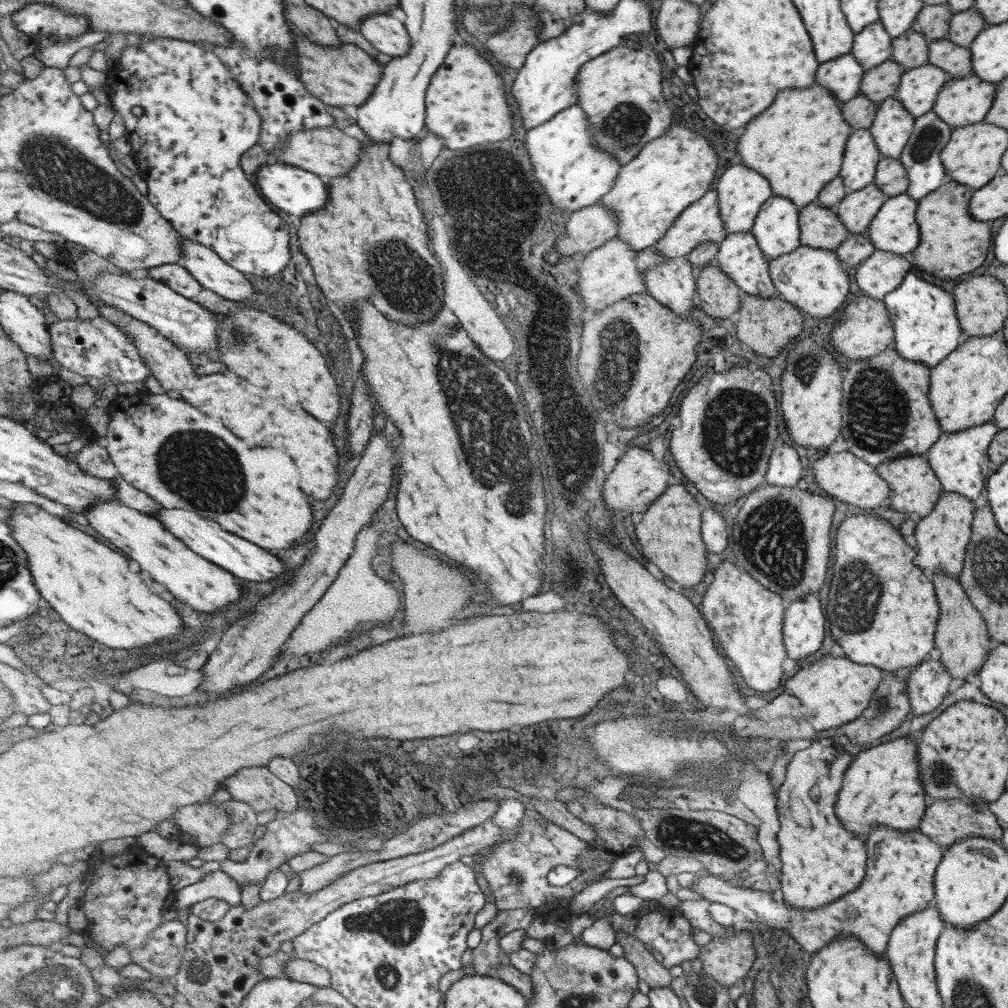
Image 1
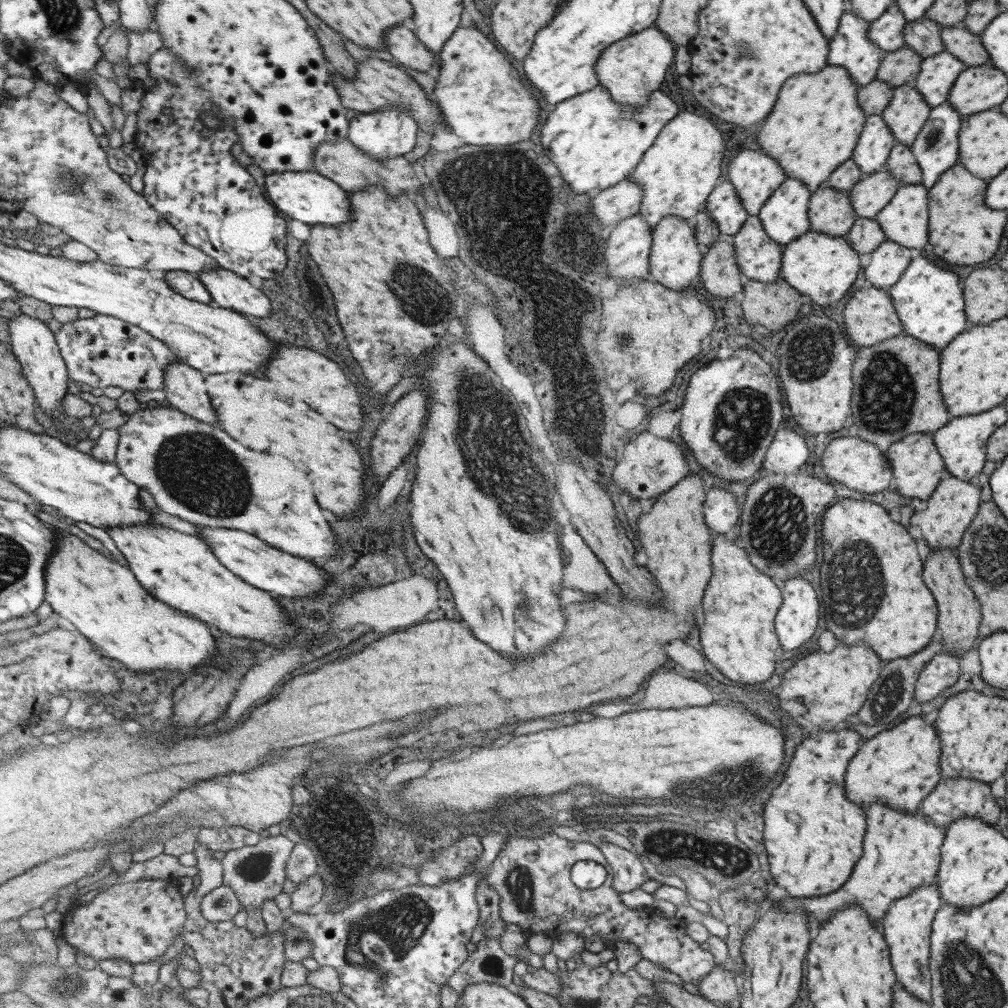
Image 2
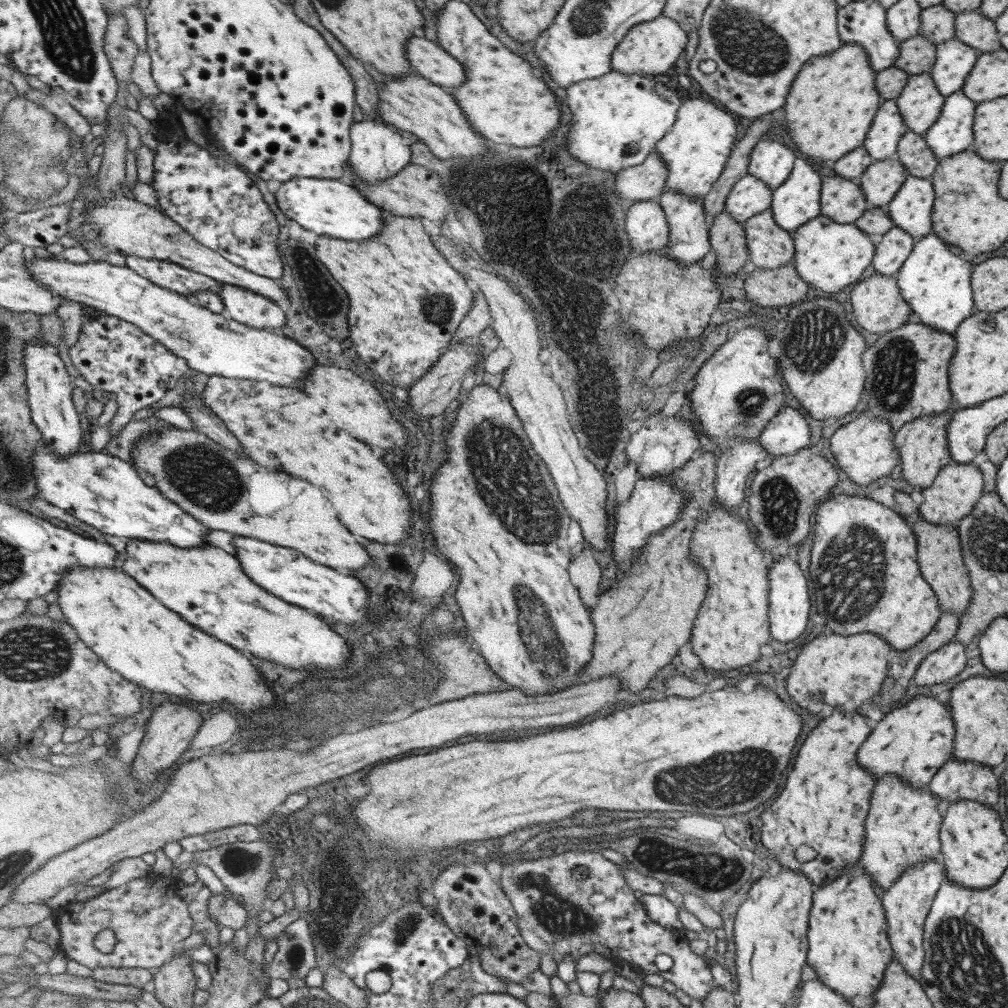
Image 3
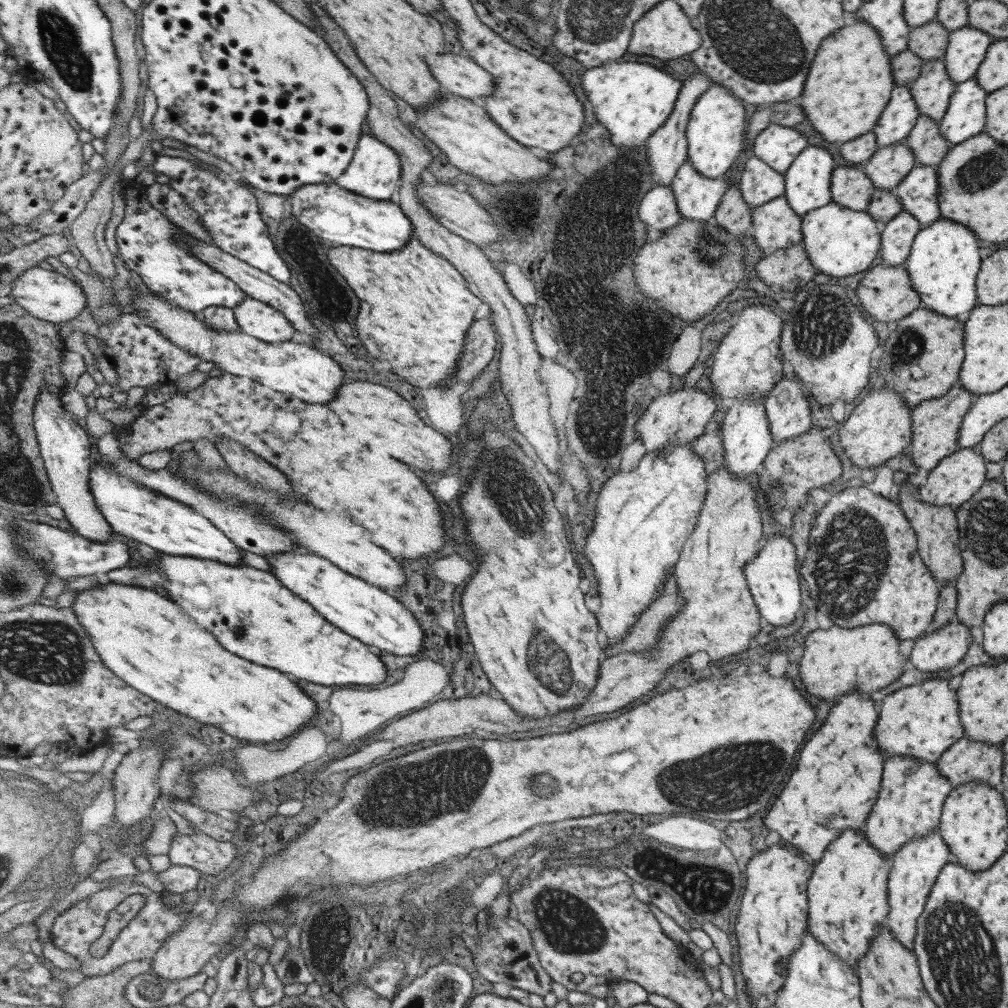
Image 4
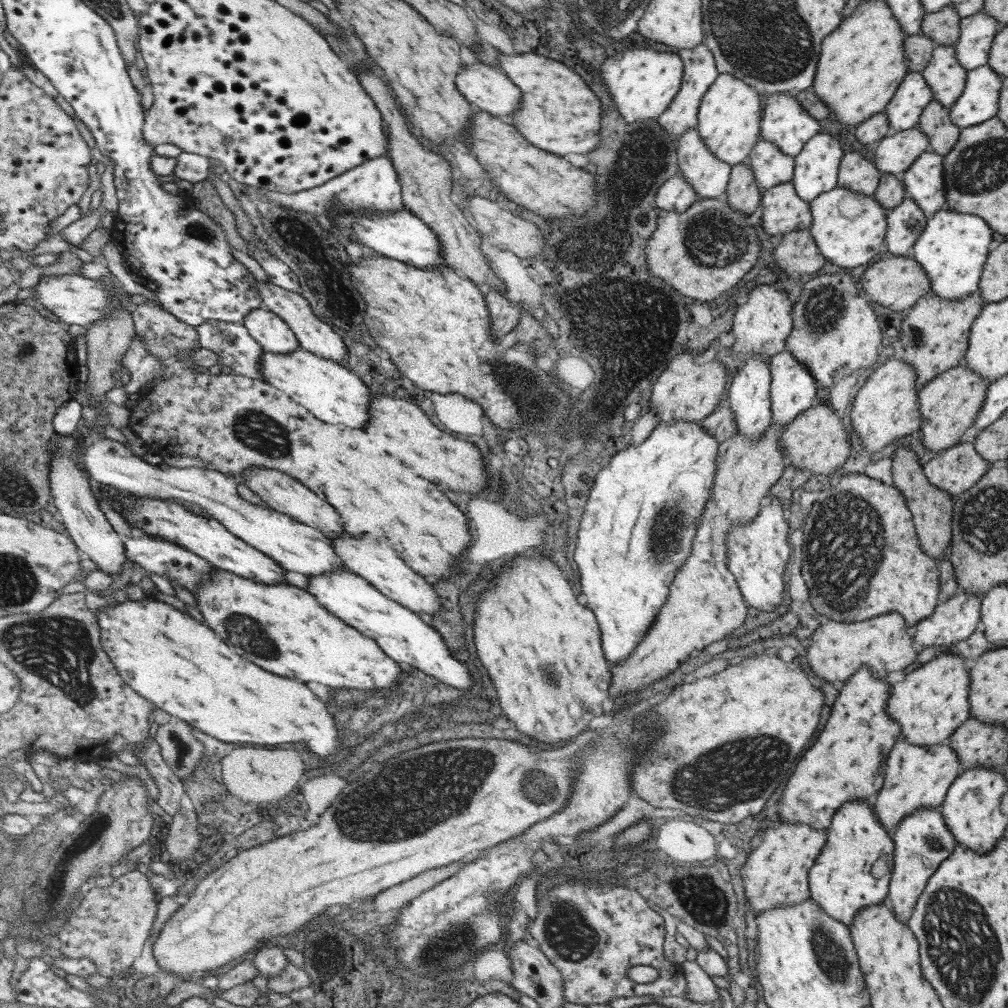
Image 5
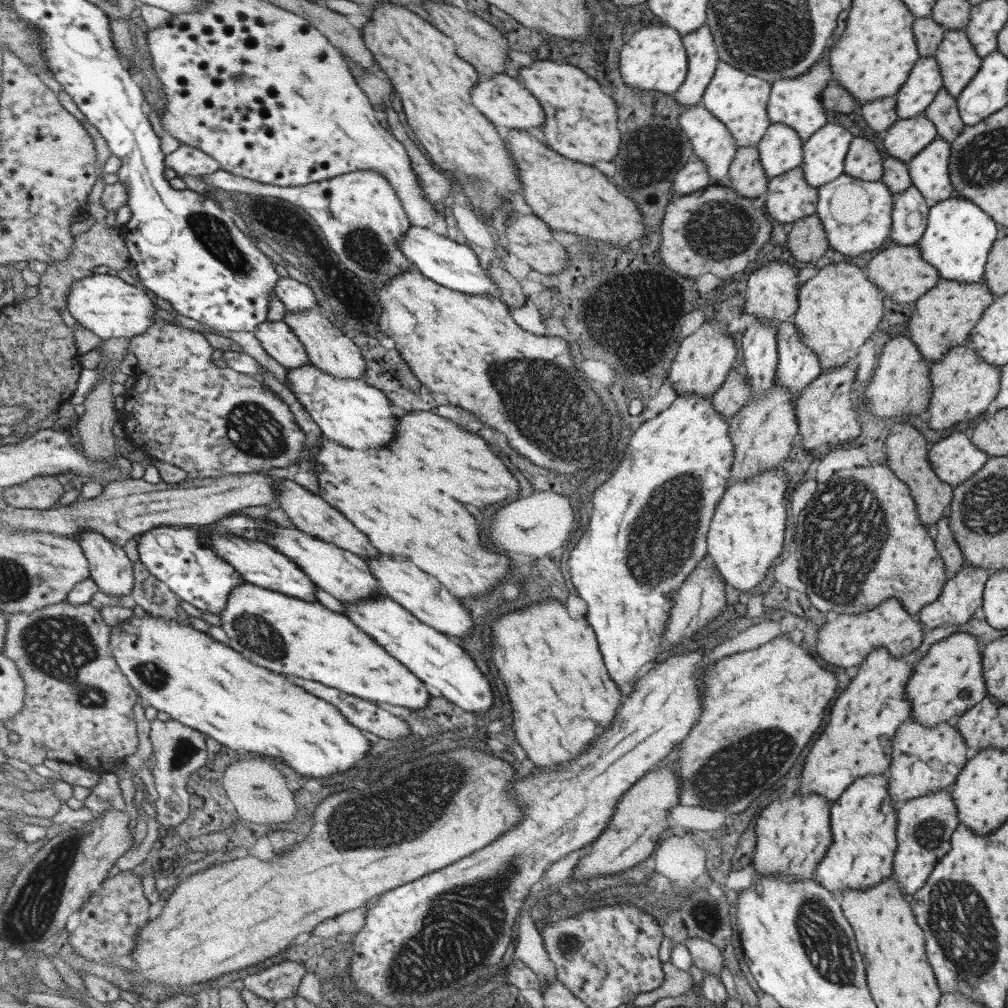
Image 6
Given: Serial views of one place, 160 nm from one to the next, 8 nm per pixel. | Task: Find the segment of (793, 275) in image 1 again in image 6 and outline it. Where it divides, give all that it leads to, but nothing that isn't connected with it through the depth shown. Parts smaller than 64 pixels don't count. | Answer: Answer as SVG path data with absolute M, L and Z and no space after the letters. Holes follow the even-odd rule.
M845 174L817 188L815 213L821 221L829 249L859 256L883 244L890 232L892 194L880 180L859 180Z

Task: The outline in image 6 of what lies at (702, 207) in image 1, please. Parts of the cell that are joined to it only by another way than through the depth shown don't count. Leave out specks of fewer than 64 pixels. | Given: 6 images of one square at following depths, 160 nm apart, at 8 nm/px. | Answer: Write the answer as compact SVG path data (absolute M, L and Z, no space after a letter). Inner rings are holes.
M770 123L761 142L757 142L755 147L759 163L769 179L801 165L802 141L786 124Z

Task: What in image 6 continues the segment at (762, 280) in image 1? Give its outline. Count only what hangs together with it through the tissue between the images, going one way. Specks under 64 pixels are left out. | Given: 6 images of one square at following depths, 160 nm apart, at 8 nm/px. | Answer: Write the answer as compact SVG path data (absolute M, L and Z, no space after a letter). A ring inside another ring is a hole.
M801 166L767 181L766 211L773 220L793 223L815 213L817 189L806 183Z

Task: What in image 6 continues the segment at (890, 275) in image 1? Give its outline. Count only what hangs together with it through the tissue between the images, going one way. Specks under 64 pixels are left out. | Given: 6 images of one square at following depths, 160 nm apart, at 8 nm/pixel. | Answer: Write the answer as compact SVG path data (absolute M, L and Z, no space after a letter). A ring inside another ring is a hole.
M909 185L892 202L889 238L895 244L916 244L926 227L927 213L931 202Z

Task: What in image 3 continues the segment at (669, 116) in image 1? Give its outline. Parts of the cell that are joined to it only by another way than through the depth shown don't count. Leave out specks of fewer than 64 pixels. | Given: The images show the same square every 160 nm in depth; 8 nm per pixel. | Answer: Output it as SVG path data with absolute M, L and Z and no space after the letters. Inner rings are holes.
M664 13L644 24L636 25L631 30L626 39L620 44L617 51L614 52L614 71L625 72L629 74L639 74L641 76L655 76L663 74L669 68L673 68L675 62L681 58L681 54L688 53L695 42L695 38L679 25L677 20L673 20Z

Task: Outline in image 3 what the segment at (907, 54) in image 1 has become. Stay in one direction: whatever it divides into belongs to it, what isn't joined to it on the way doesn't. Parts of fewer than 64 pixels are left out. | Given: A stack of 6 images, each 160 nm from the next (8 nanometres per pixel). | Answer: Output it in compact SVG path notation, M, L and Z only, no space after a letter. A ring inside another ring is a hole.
M942 4L929 6L919 11L919 34L937 46L955 36L955 12Z

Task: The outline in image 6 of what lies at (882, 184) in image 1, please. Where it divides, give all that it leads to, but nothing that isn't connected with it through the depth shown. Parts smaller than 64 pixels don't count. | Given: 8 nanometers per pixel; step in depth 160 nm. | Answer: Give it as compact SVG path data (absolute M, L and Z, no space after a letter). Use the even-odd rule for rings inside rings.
M941 88L933 101L922 112L935 127L937 137L951 144L962 131L964 124L958 115L955 99Z

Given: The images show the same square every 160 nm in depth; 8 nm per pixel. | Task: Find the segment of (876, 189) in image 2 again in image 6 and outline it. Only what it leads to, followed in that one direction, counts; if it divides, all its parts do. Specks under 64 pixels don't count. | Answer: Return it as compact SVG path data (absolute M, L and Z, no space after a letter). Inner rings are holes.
M920 112L913 118L898 118L886 130L881 144L885 154L906 164L936 137L934 124Z

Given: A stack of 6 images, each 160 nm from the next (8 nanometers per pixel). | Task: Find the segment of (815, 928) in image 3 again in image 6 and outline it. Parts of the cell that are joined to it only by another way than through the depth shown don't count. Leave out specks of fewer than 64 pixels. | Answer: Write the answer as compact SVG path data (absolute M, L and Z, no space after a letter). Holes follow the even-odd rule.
M885 773L857 778L839 798L831 803L829 818L832 841L823 858L817 863L812 879L818 881L818 884L821 884L825 890L837 897L844 888L863 890L890 876L892 872L892 856L896 851L894 832L896 829L895 810L897 806L893 804L887 794Z

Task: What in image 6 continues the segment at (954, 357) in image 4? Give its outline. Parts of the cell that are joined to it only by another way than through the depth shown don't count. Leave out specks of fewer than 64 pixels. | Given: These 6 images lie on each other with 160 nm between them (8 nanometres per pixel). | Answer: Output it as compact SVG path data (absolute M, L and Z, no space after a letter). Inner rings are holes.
M939 278L933 288L916 300L915 310L907 313L911 318L907 320L905 333L925 361L931 363L941 360L950 348L968 341L971 328L975 326L985 308L993 303L994 297L982 281L965 284Z

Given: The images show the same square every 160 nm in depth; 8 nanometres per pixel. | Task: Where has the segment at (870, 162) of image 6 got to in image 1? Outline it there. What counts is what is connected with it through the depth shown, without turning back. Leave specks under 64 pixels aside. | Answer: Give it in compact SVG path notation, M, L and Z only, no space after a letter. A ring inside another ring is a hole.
M811 201L798 210L799 244L823 250L835 250L847 236L848 230L841 224L833 208Z

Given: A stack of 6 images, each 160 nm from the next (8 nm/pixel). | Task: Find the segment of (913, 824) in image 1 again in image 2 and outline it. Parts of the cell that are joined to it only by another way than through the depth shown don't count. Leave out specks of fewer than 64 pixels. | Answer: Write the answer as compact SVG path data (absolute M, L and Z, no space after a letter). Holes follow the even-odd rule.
M910 716L895 727L880 731L861 744L863 746L857 749L855 756L847 764L847 800L861 806L879 800L901 812L918 811L920 803L940 781L940 744L934 725L927 725L922 716Z

